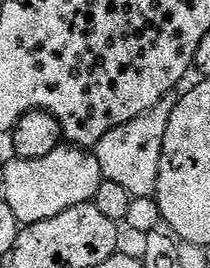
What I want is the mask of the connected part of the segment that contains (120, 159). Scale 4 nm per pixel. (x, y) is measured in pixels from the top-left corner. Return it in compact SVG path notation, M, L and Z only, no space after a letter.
M176 93L168 94L163 100L159 100L159 104L155 104L153 110L148 110L143 116L127 124L119 124L119 128L107 132L107 136L99 140L95 153L102 179L109 180L116 176L123 188L127 188L135 198L151 198L156 195L163 136L167 136L169 113L177 107L177 99Z

